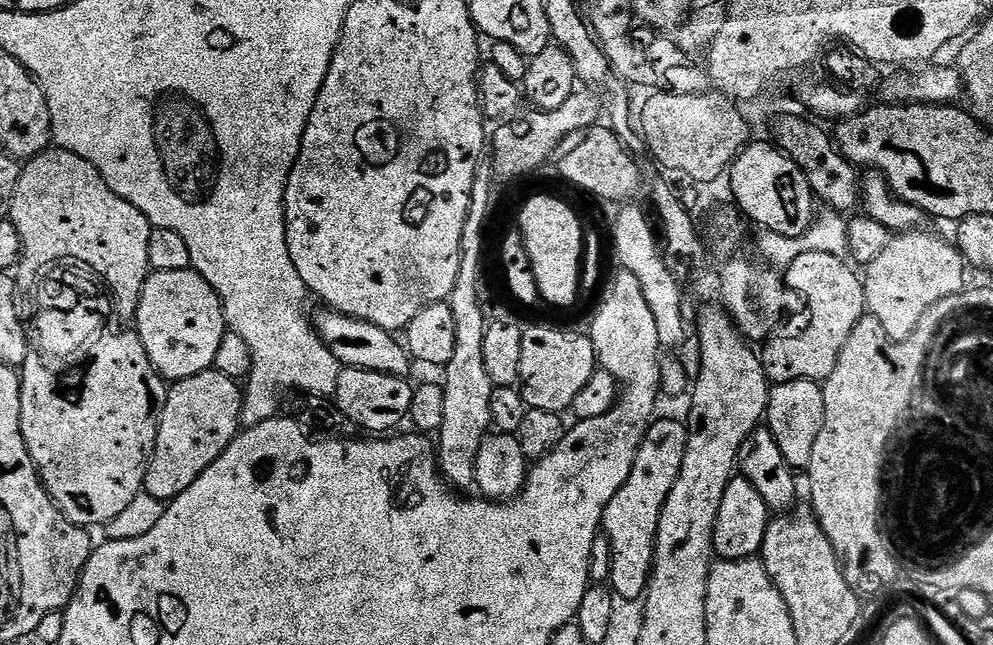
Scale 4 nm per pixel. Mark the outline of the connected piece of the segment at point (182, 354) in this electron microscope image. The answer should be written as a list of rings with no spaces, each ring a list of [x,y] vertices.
[[[192,268],[152,272],[140,295],[134,323],[134,331],[142,346],[146,346],[150,362],[168,382],[209,371],[215,365],[226,331],[218,294],[214,294],[210,282]]]

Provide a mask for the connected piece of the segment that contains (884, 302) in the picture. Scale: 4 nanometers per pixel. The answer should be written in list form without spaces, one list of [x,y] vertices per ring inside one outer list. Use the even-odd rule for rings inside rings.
[[[904,230],[893,235],[890,246],[886,246],[874,262],[866,265],[862,276],[867,311],[882,322],[882,330],[886,330],[889,340],[897,342],[911,341],[916,327],[925,323],[938,302],[957,296],[966,288],[966,265],[955,243],[948,241],[947,244],[932,232],[916,231]]]

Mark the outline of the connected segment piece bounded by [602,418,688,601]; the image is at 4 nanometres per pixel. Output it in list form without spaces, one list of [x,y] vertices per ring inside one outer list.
[[[653,419],[648,427],[634,458],[630,478],[626,478],[622,490],[610,498],[610,506],[606,506],[604,511],[602,532],[612,547],[610,588],[621,601],[639,601],[647,593],[648,579],[652,576],[652,560],[656,556],[658,522],[666,506],[666,498],[670,498],[670,490],[674,490],[674,482],[678,482],[680,477],[684,447],[688,444],[688,430],[683,419],[660,419]]]

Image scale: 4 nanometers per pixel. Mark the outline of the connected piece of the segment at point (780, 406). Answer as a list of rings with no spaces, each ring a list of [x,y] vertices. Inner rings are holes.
[[[795,380],[772,384],[769,387],[766,427],[770,430],[774,442],[778,442],[782,458],[786,458],[786,462],[793,470],[807,470],[810,466],[814,442],[818,442],[818,434],[822,434],[825,414],[824,390],[815,380]]]

